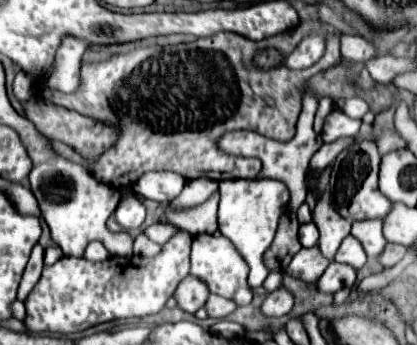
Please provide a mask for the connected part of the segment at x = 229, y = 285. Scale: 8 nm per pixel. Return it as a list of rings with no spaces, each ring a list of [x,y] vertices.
[[[198,235],[192,241],[192,269],[190,275],[204,281],[210,293],[232,299],[236,305],[248,305],[252,301],[252,289],[248,287],[248,265],[242,261],[234,245],[226,237]]]

